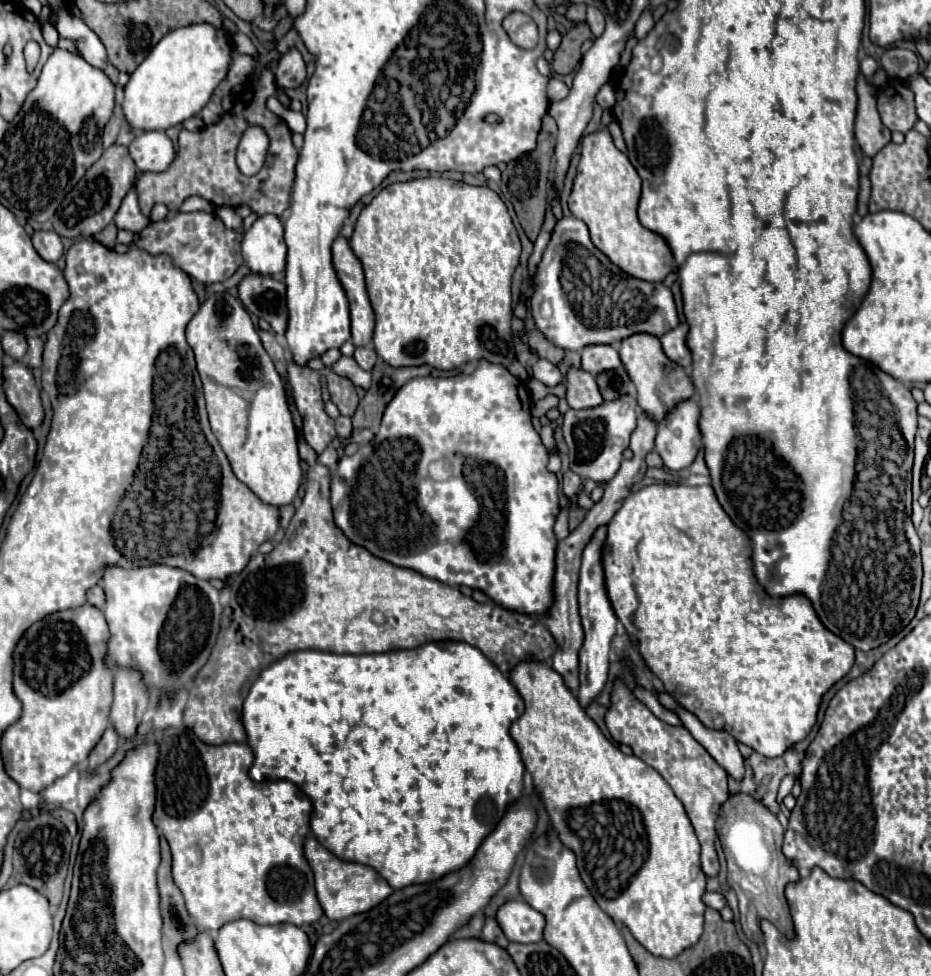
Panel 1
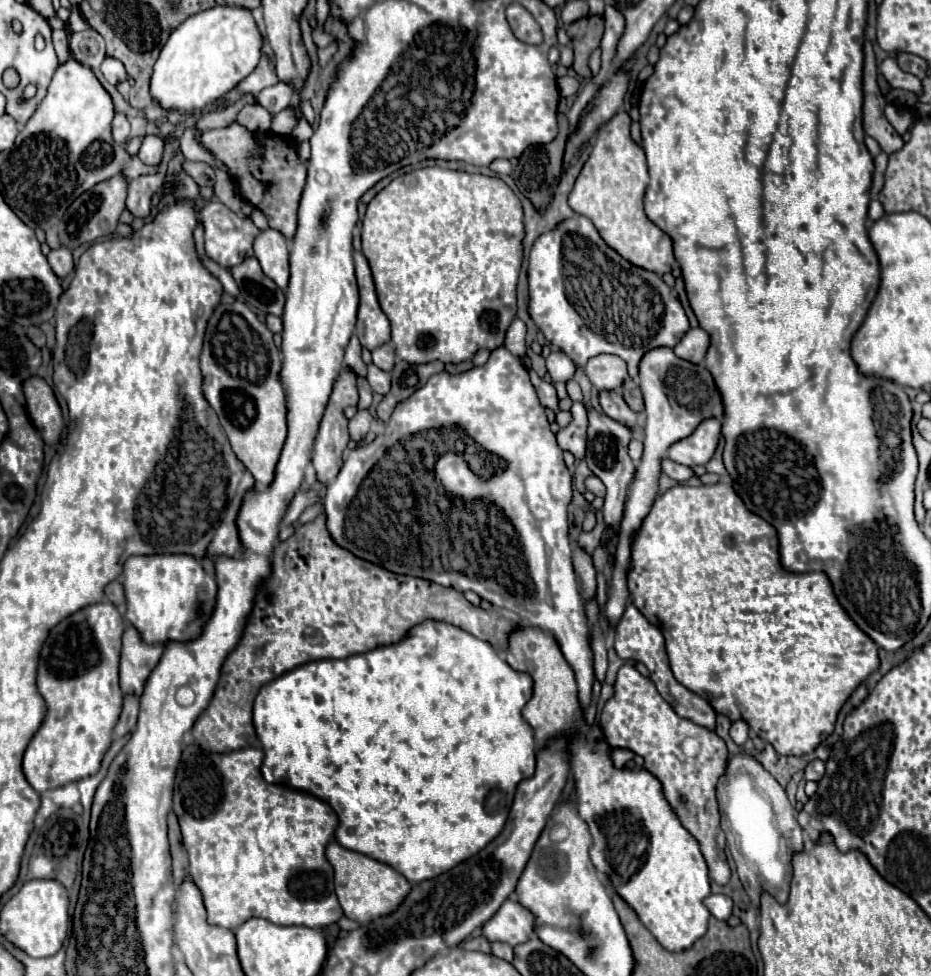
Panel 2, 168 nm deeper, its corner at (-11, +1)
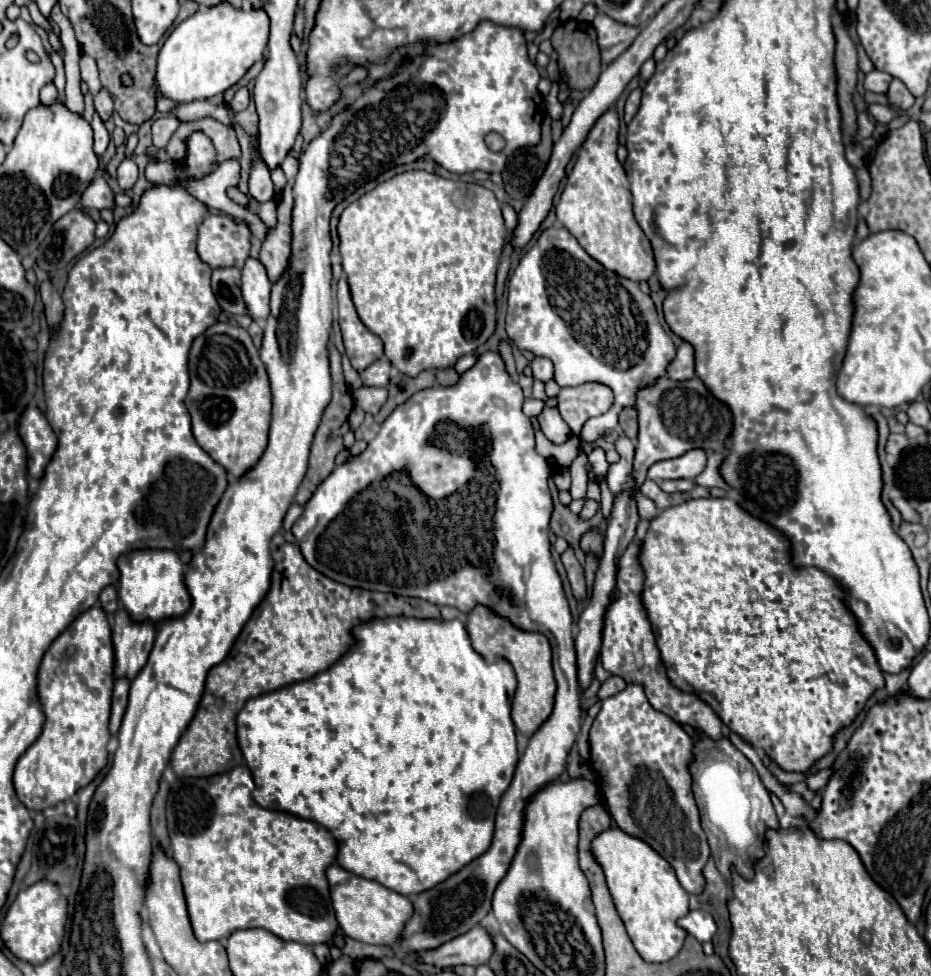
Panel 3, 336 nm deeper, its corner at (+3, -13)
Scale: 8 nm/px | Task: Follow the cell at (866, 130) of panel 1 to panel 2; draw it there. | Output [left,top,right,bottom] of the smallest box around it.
[864,41,904,153]

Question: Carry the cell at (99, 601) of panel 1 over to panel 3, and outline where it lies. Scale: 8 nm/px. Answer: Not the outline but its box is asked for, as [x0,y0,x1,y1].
[100,585,118,613]

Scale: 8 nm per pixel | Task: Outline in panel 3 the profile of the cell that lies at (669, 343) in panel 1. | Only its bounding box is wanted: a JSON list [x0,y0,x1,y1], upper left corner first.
[666,343,694,381]

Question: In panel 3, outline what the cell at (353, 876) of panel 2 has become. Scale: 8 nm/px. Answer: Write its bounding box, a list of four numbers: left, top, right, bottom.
[326,863,412,945]

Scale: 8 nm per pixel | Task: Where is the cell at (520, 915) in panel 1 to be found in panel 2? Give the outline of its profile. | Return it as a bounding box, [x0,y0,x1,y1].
[482,899,534,947]

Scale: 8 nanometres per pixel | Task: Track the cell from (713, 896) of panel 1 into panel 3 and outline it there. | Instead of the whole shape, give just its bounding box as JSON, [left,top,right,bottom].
[678,911,716,943]

